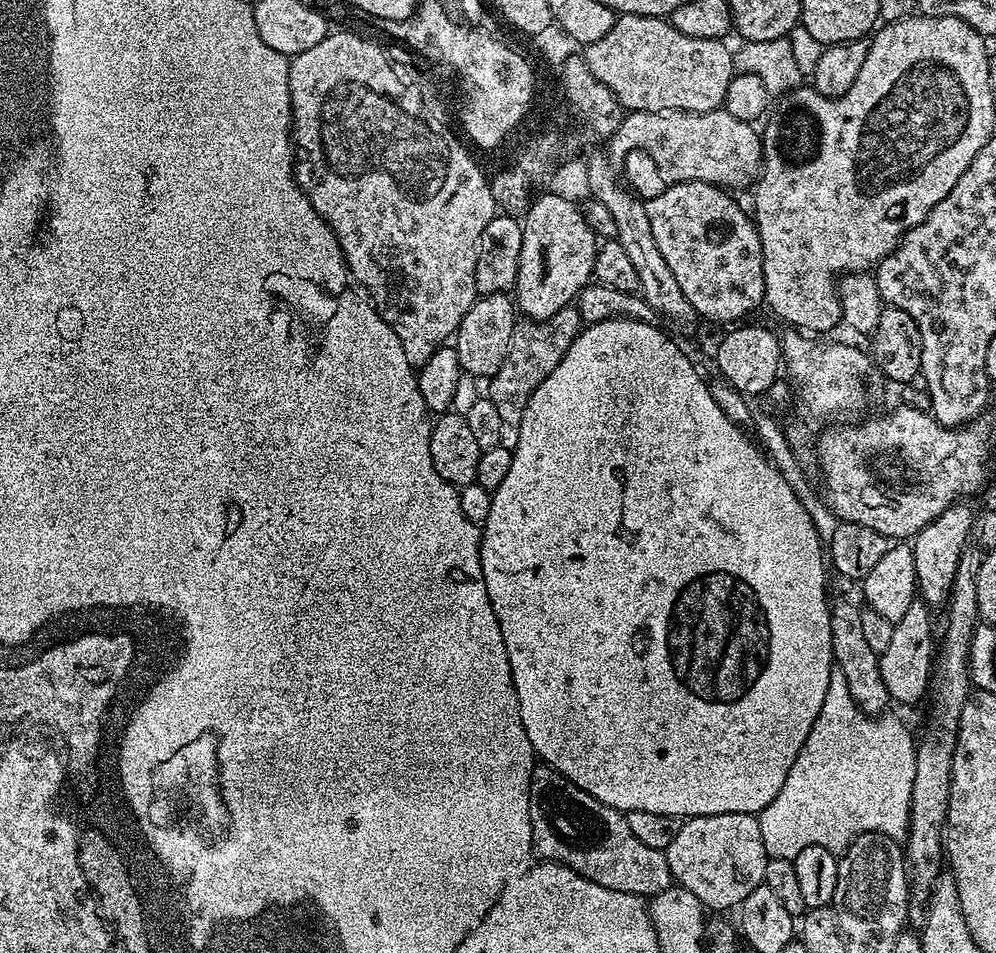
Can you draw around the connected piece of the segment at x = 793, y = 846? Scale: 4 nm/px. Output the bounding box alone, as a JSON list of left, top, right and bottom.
[758,671,917,861]

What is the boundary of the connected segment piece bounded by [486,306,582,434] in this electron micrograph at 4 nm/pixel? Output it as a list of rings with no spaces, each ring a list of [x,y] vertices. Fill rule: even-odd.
[[[575,306],[558,310],[545,320],[521,319],[513,326],[510,337],[509,352],[501,369],[487,381],[486,396],[492,400],[501,418],[501,430],[504,434],[515,434],[520,431],[522,414],[526,410],[526,402],[530,402],[530,394],[540,390],[540,384],[558,366],[565,353],[569,351],[570,342],[579,334],[582,327],[580,312]]]

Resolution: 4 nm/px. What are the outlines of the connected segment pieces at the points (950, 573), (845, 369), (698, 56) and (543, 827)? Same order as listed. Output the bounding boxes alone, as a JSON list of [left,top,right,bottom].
[[911,503,974,606],[780,330,886,416],[582,12,734,105],[530,766,674,898]]

